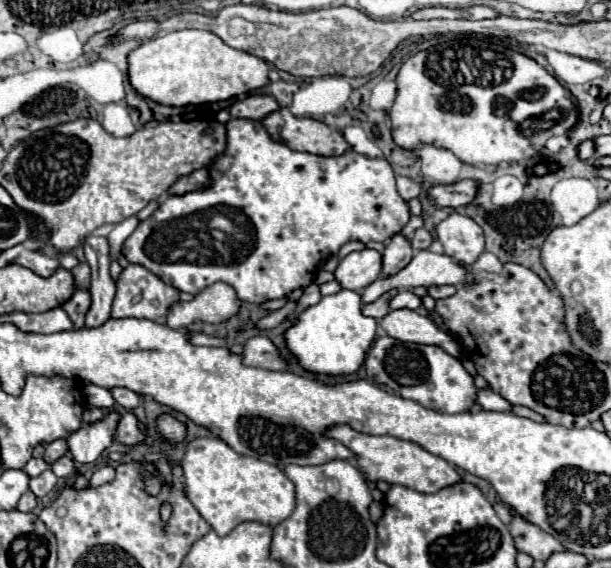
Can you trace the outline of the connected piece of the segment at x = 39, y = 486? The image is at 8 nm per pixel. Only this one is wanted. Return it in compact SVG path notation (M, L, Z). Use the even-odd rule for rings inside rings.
M48 468L44 474L30 480L30 490L36 494L36 498L42 498L54 488L54 484L56 484L56 474Z

